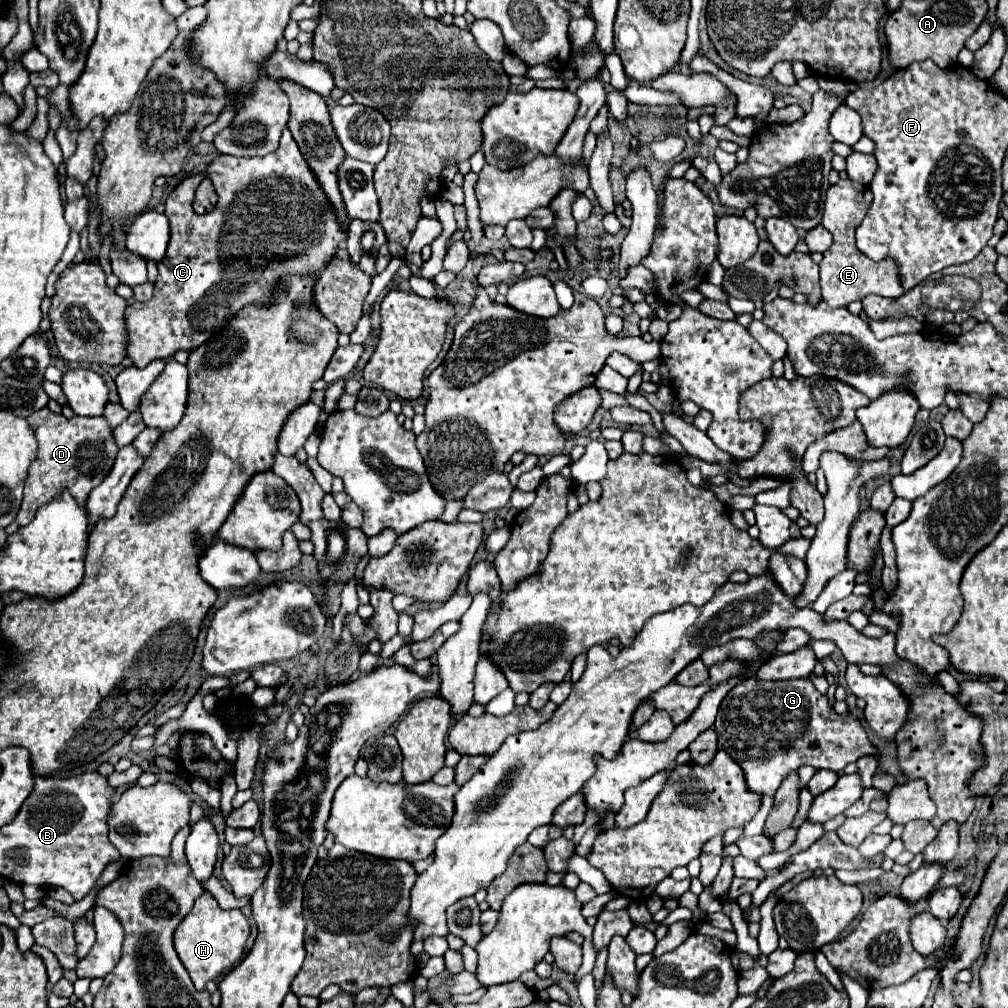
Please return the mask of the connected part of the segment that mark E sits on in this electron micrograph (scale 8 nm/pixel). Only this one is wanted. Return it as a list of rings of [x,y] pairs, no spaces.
[[[840,180],[838,184],[828,188],[822,226],[832,234],[834,242],[823,253],[823,259],[819,263],[819,274],[822,296],[830,306],[846,306],[854,300],[866,298],[868,294],[878,294],[884,298],[898,298],[904,294],[904,290],[900,288],[900,276],[896,276],[896,264],[892,264],[890,260],[876,264],[856,248],[854,230],[866,216],[870,202],[872,192],[864,184],[856,184],[852,180]]]

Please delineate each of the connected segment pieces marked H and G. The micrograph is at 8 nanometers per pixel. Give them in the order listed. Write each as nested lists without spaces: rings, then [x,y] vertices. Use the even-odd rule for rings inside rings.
[[[204,892],[188,912],[188,916],[178,924],[174,932],[174,948],[180,956],[184,968],[188,970],[196,990],[204,990],[208,980],[216,980],[220,974],[236,966],[244,952],[246,938],[250,934],[250,924],[240,910],[222,910],[208,892]]]
[[[752,676],[744,682],[740,682],[720,704],[720,712],[718,712],[714,730],[718,734],[718,748],[726,750],[738,762],[738,766],[744,770],[748,790],[752,790],[760,796],[774,796],[778,786],[782,784],[782,780],[792,770],[798,770],[804,764],[808,764],[816,770],[842,772],[848,764],[858,762],[862,756],[872,756],[876,760],[880,758],[880,750],[868,740],[868,734],[866,734],[860,718],[854,716],[852,712],[836,714],[836,710],[828,702],[828,698],[824,694],[820,694],[808,678],[762,682]],[[758,696],[766,698],[764,712],[770,714],[770,718],[762,720],[762,726],[754,724],[754,722],[758,722],[758,716],[750,714],[750,702],[758,702]]]

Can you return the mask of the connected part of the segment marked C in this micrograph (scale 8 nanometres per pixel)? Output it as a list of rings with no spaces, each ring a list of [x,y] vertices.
[[[286,128],[276,152],[256,158],[238,158],[218,154],[212,168],[212,184],[218,194],[218,204],[212,212],[198,216],[192,210],[192,200],[204,174],[184,178],[166,200],[166,216],[170,220],[170,242],[162,262],[158,262],[158,278],[154,282],[154,296],[148,302],[134,302],[124,312],[128,330],[126,356],[136,368],[148,366],[152,360],[172,358],[178,350],[194,350],[216,332],[246,304],[268,304],[276,296],[276,288],[286,274],[320,274],[332,260],[344,232],[336,222],[334,210],[324,192],[316,184],[312,170],[300,154],[290,130]]]

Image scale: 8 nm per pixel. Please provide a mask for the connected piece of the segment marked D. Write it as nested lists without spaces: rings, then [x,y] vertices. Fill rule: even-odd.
[[[42,408],[28,416],[28,424],[32,426],[38,438],[38,458],[34,460],[28,472],[28,480],[24,486],[24,500],[16,516],[16,522],[20,526],[28,526],[36,510],[52,502],[64,490],[68,490],[72,498],[80,506],[84,506],[90,492],[112,470],[112,464],[118,454],[114,432],[112,428],[108,428],[108,422],[104,416],[98,416],[98,418],[74,416],[72,420],[66,420],[62,414],[54,414],[48,408]]]

